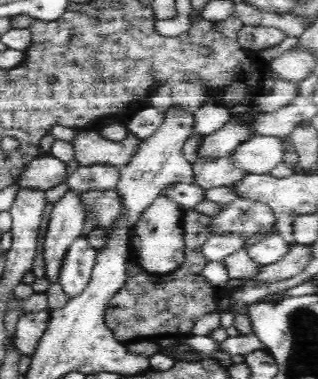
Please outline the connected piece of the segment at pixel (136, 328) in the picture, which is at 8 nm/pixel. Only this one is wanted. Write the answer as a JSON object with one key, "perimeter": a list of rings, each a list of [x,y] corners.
{"perimeter":[[[192,208],[183,213],[184,240],[186,243],[185,262],[177,271],[162,275],[148,273],[130,259],[127,260],[127,284],[111,296],[104,309],[105,324],[123,344],[139,334],[168,332],[170,335],[191,334],[195,322],[205,314],[219,312],[215,298],[220,289],[202,278],[203,267],[208,260],[202,253],[202,246],[215,234],[210,229],[210,215],[195,212]]]}

